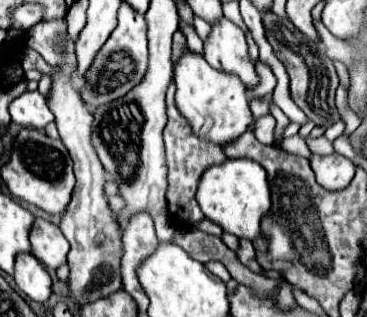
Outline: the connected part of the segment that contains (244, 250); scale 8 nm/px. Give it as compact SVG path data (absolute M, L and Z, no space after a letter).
M241 240L239 250L237 250L237 256L239 256L239 260L241 260L243 264L247 264L247 266L249 266L249 270L263 274L263 268L261 268L261 266L257 264L257 260L255 260L255 248L253 248L253 244L251 244L251 242Z

